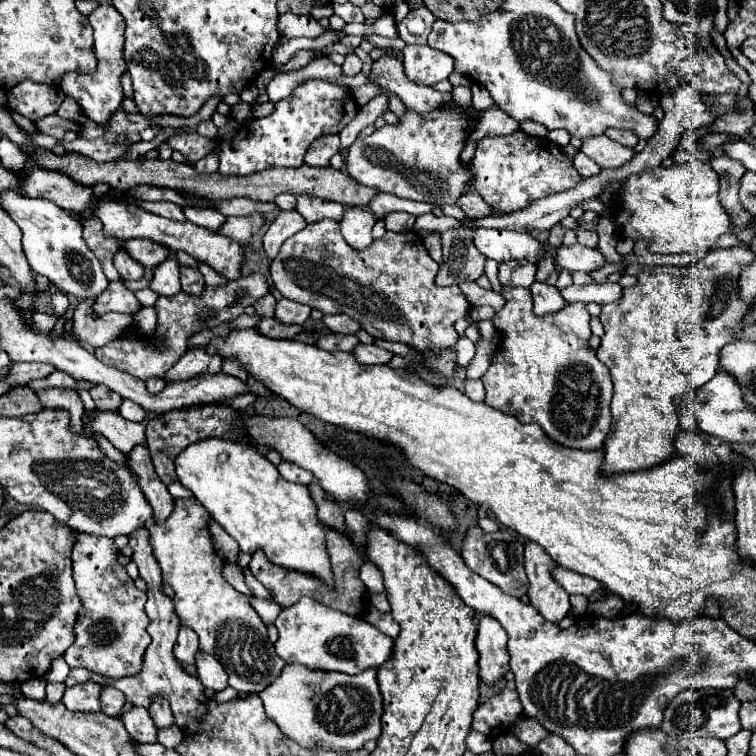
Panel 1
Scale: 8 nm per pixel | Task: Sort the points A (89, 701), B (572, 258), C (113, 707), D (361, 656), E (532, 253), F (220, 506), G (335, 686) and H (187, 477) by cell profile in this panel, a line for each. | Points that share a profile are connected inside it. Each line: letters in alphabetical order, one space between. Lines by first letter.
A
B
C
D
E
F H
G

